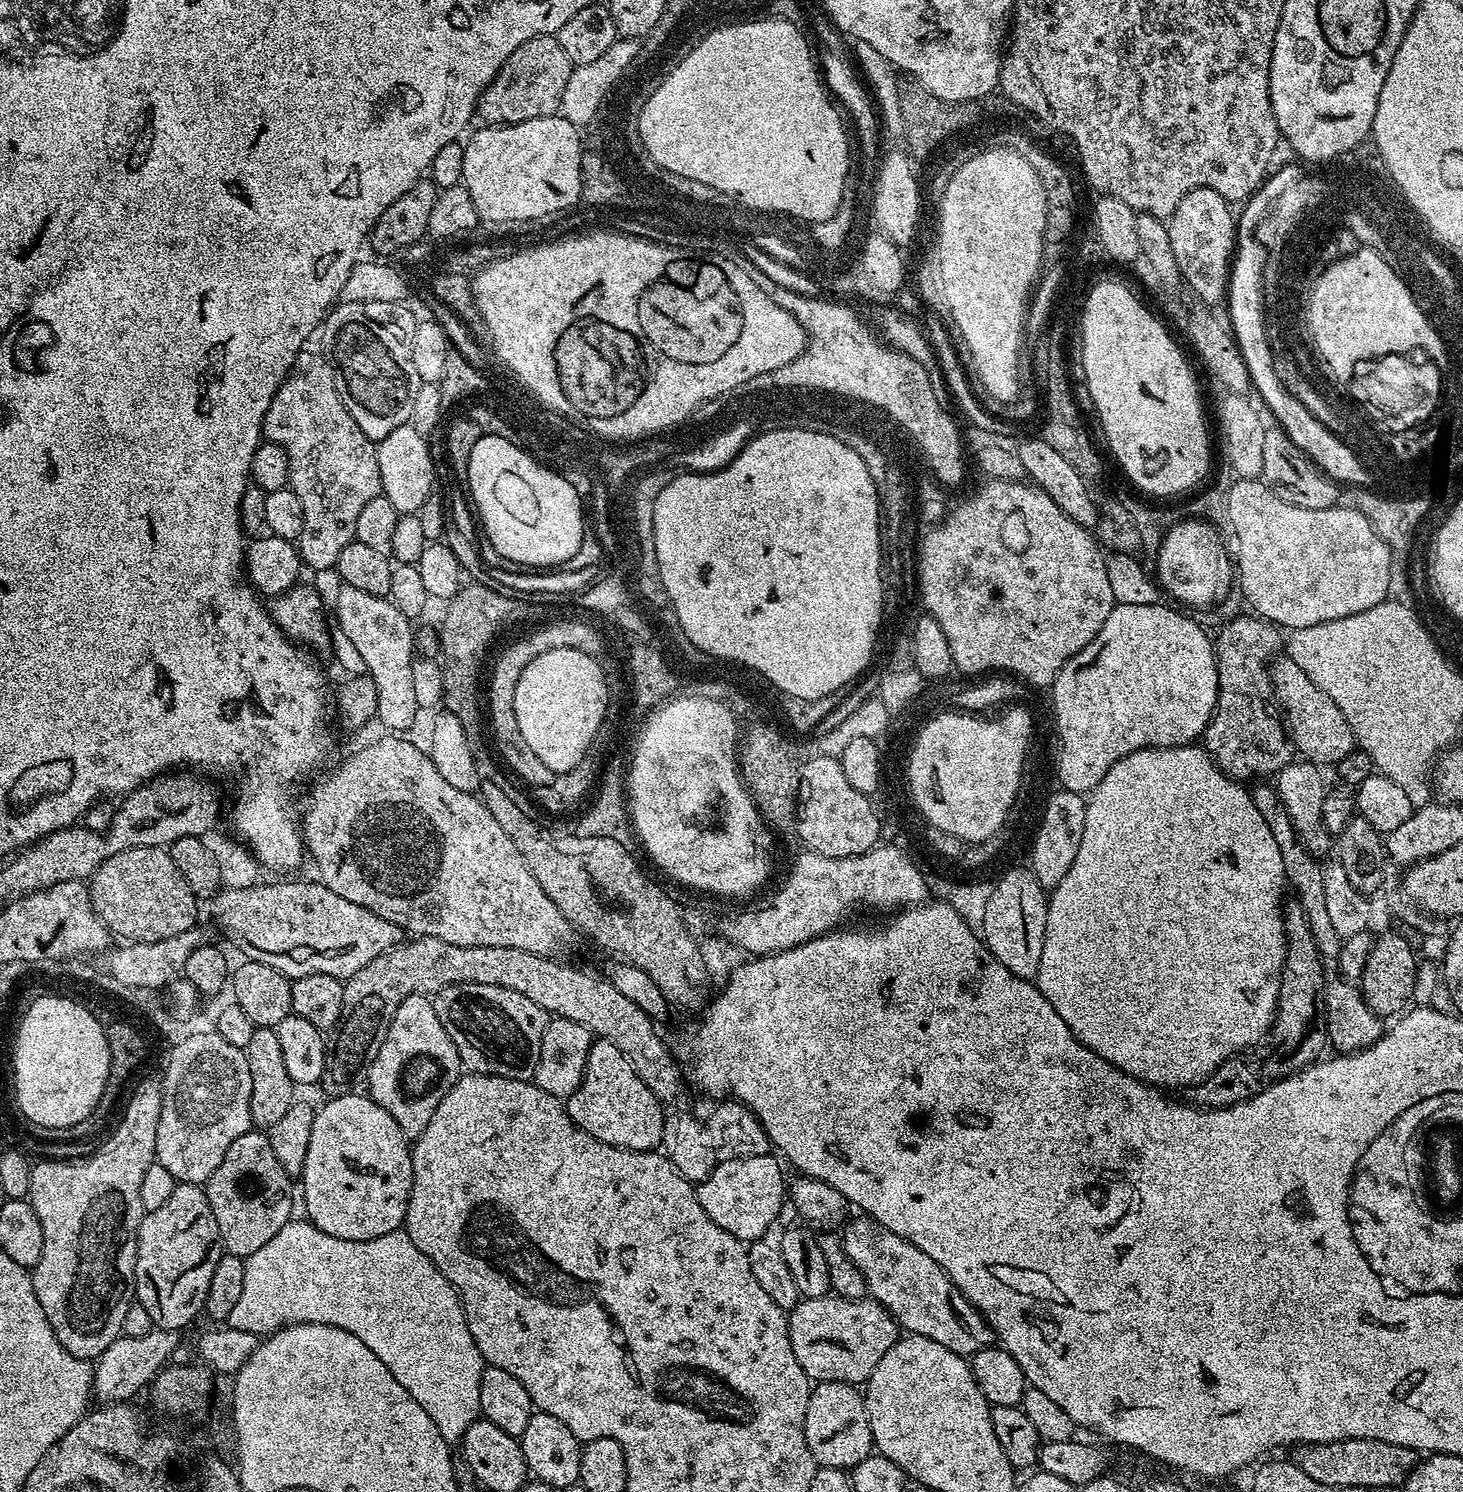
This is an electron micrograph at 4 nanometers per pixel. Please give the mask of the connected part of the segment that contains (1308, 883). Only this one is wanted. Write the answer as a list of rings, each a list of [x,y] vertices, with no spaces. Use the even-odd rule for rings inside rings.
[[[1256,782],[1250,788],[1254,798],[1254,806],[1262,814],[1262,819],[1270,826],[1270,834],[1274,834],[1274,842],[1278,842],[1278,851],[1282,853],[1282,870],[1289,889],[1296,888],[1295,903],[1302,906],[1306,914],[1306,922],[1310,926],[1310,934],[1314,934],[1314,946],[1318,946],[1318,954],[1323,958],[1327,971],[1335,971],[1338,966],[1337,958],[1340,954],[1342,937],[1326,911],[1326,886],[1324,885],[1324,870],[1321,861],[1300,840],[1299,834],[1290,822],[1290,814],[1286,814],[1286,806],[1277,794],[1275,787],[1268,782]]]

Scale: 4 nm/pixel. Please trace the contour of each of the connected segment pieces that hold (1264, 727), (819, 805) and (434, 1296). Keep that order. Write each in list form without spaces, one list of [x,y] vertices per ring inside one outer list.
[[[1255,614],[1235,616],[1215,633],[1216,669],[1218,670],[1218,698],[1216,708],[1204,731],[1202,746],[1212,761],[1227,776],[1241,782],[1256,782],[1261,778],[1275,777],[1287,764],[1293,763],[1294,745],[1292,737],[1278,711],[1272,695],[1272,661],[1282,652],[1282,632],[1277,625]]]
[[[818,755],[810,758],[800,771],[800,783],[796,785],[797,812],[794,830],[804,848],[813,847],[828,855],[844,855],[849,853],[857,856],[868,852],[881,843],[882,816],[874,807],[873,801],[854,786],[846,778],[846,770],[842,770],[839,759],[835,756]]]
[[[293,1218],[286,1226],[282,1226],[282,1230],[278,1230],[278,1234],[274,1234],[274,1238],[270,1238],[270,1242],[266,1242],[266,1246],[262,1246],[262,1250],[254,1250],[254,1254],[250,1254],[245,1259],[244,1265],[246,1266],[246,1278],[242,1278],[242,1294],[238,1297],[234,1310],[230,1310],[226,1321],[227,1327],[234,1330],[246,1330],[257,1338],[263,1338],[288,1324],[338,1326],[350,1334],[354,1334],[354,1338],[359,1338],[369,1350],[374,1350],[377,1358],[382,1358],[382,1362],[386,1362],[386,1370],[390,1370],[390,1374],[394,1374],[394,1378],[398,1378],[398,1382],[404,1389],[410,1390],[410,1398],[414,1398],[414,1402],[418,1402],[418,1406],[422,1406],[422,1410],[426,1410],[426,1414],[430,1414],[430,1419],[434,1421],[434,1426],[438,1426],[444,1440],[463,1441],[466,1430],[470,1430],[472,1423],[480,1416],[480,1383],[486,1365],[478,1346],[474,1346],[474,1338],[470,1334],[470,1326],[466,1322],[466,1314],[463,1304],[460,1303],[459,1292],[445,1278],[442,1270],[438,1270],[438,1266],[434,1266],[434,1262],[430,1262],[430,1258],[426,1258],[426,1254],[422,1254],[422,1250],[418,1250],[418,1246],[414,1246],[414,1242],[410,1242],[408,1232],[397,1230],[390,1234],[382,1234],[382,1238],[373,1240],[347,1240],[346,1238],[334,1238],[334,1234],[326,1234],[322,1230],[318,1230],[313,1224],[309,1224],[307,1219]]]

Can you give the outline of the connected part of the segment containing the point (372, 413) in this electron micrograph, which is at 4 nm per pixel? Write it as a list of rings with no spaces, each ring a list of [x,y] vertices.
[[[344,300],[337,303],[329,311],[322,324],[324,345],[322,351],[332,363],[336,375],[336,389],[344,403],[344,408],[350,410],[350,418],[362,426],[362,434],[366,434],[374,442],[386,438],[390,430],[398,430],[398,426],[408,423],[410,409],[414,406],[414,398],[420,389],[418,369],[414,366],[414,358],[410,355],[412,331],[417,317],[404,302],[350,302]]]

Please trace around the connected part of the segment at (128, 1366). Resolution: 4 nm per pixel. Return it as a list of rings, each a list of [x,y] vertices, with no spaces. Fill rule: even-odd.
[[[153,1327],[150,1334],[142,1334],[142,1338],[130,1338],[121,1334],[117,1340],[110,1342],[101,1356],[96,1357],[92,1369],[92,1394],[101,1405],[123,1404],[131,1401],[140,1391],[147,1389],[159,1372],[171,1361],[172,1356],[181,1347],[181,1333],[171,1328]]]

